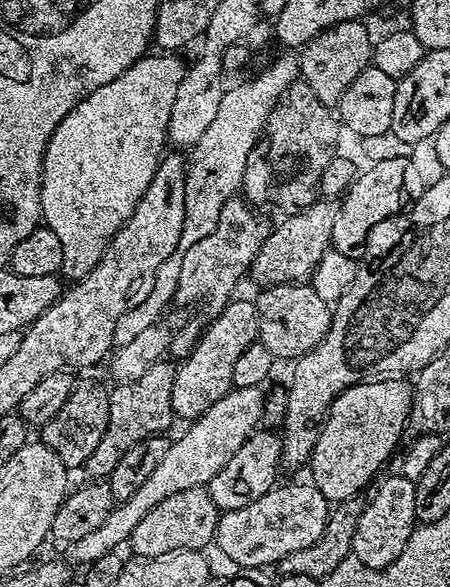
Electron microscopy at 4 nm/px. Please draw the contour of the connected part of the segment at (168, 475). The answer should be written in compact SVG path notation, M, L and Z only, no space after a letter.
M261 387L232 388L216 404L212 404L206 413L195 419L180 438L167 445L163 460L156 471L141 485L139 491L127 502L115 505L104 524L96 528L91 535L84 536L79 544L70 551L81 564L95 562L100 556L113 553L120 544L125 545L135 528L147 516L152 508L178 492L192 487L209 485L213 476L232 460L233 453L253 435L261 423L265 393Z

